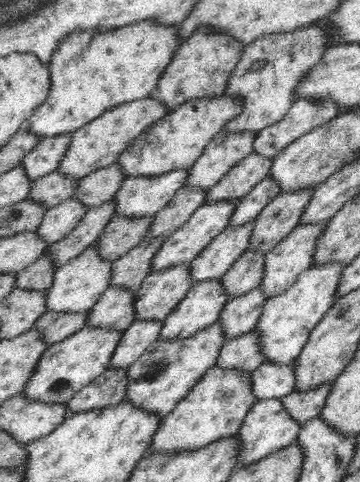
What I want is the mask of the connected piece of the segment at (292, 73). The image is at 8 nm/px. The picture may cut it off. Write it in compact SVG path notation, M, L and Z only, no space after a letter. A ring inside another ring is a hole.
M321 26L313 28L302 27L299 30L285 32L281 34L271 34L255 40L252 44L246 46L241 61L233 70L228 84L228 88L223 92L223 96L245 97L243 112L230 120L223 128L225 133L236 133L241 131L259 132L266 126L275 124L281 120L289 108L296 102L294 96L297 86L307 77L309 70L313 70L315 65L322 62L322 57L329 49L329 32Z

